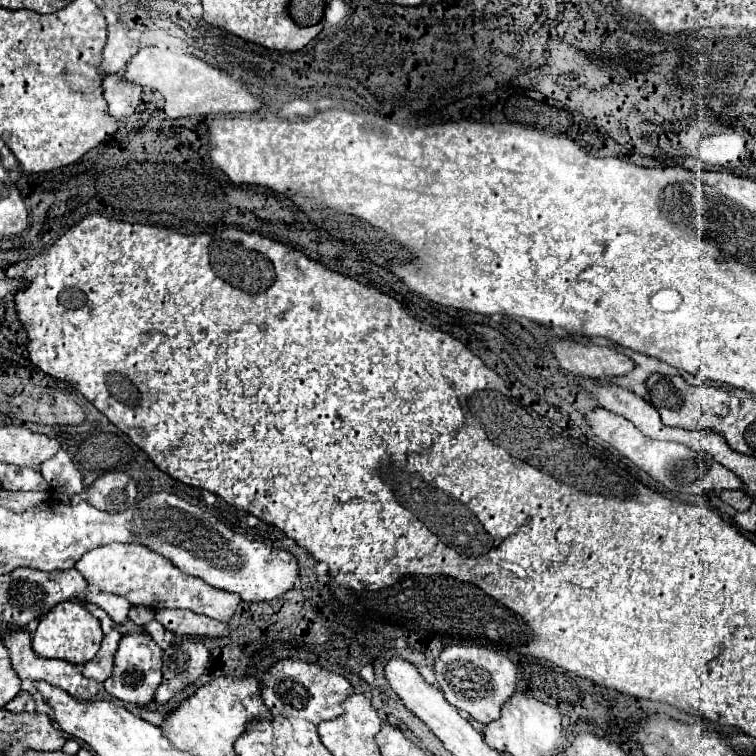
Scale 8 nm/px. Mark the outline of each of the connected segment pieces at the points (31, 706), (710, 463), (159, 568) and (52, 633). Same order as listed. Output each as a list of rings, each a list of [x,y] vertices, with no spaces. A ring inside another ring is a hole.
[[[19,692],[9,704],[5,704],[5,710],[9,710],[9,712],[35,712],[35,702],[29,692]]]
[[[595,408],[585,414],[585,420],[589,428],[595,432],[595,436],[609,442],[621,456],[625,456],[635,466],[639,466],[643,472],[647,472],[651,478],[661,482],[667,490],[681,492],[681,494],[699,494],[701,490],[703,492],[709,492],[709,490],[723,492],[723,490],[741,488],[741,480],[733,472],[723,468],[721,464],[717,464],[709,454],[695,452],[689,446],[683,446],[677,442],[661,442],[661,440],[647,438],[627,418],[619,414],[613,414],[603,408]]]
[[[109,544],[103,548],[95,548],[93,552],[85,554],[77,564],[75,570],[87,580],[87,584],[97,586],[101,592],[117,594],[131,604],[149,606],[153,610],[159,608],[187,608],[195,614],[203,614],[221,622],[229,622],[241,598],[231,592],[217,590],[205,584],[201,578],[189,576],[179,572],[173,562],[163,558],[161,554],[141,546],[141,544]]]
[[[61,602],[45,614],[33,634],[33,650],[41,658],[61,658],[71,664],[85,664],[95,658],[103,640],[103,632],[99,620],[93,618],[81,604],[77,602]]]

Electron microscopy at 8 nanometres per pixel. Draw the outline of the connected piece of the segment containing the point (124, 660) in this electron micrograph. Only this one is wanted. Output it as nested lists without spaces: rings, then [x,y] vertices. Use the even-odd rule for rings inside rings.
[[[129,632],[123,634],[119,642],[119,650],[115,654],[115,668],[111,678],[105,680],[105,690],[119,698],[125,704],[135,706],[147,706],[153,702],[153,694],[157,686],[161,684],[161,648],[153,642],[153,638],[147,632]]]

